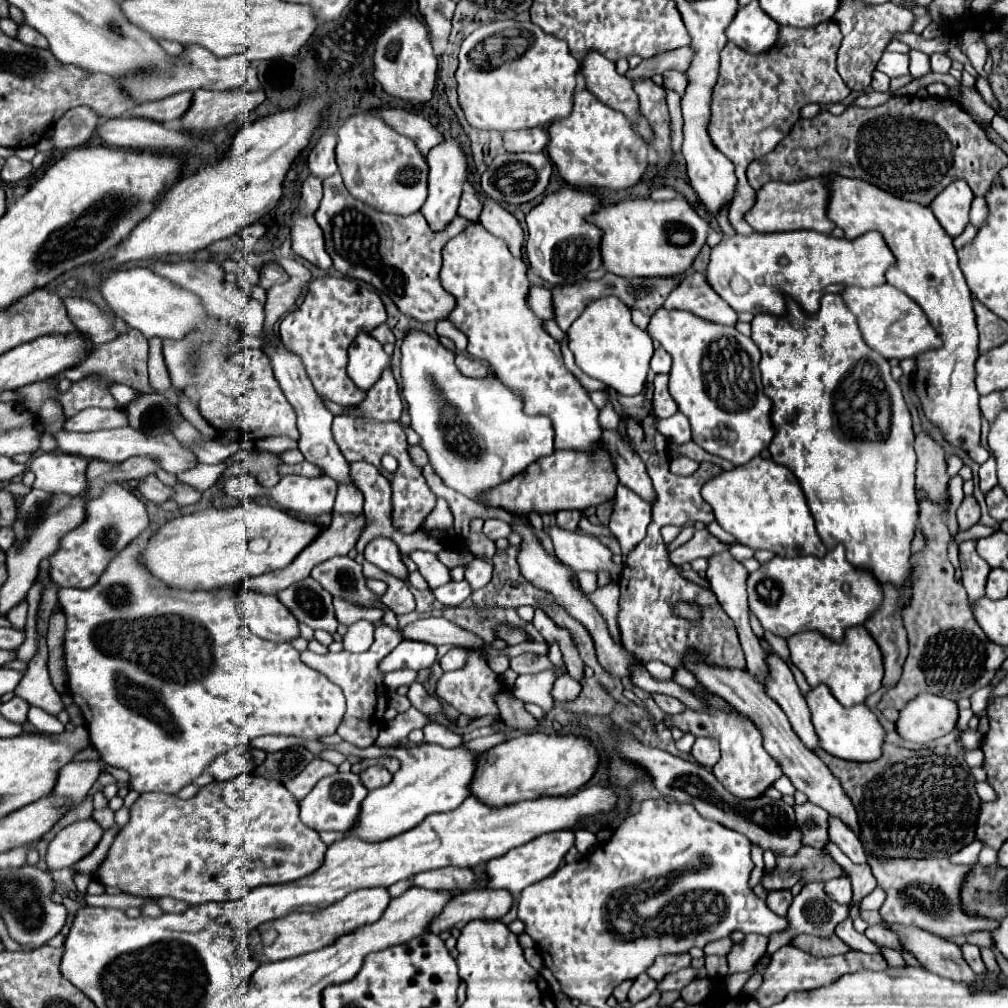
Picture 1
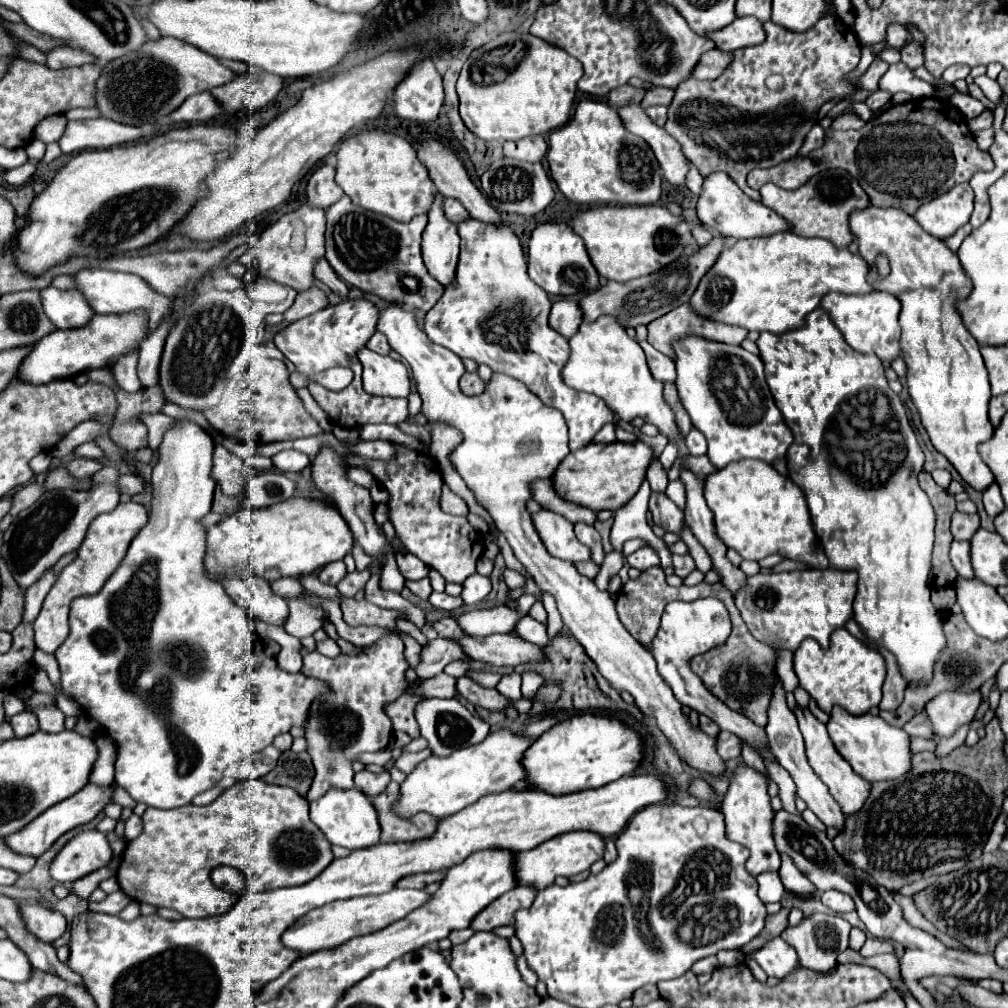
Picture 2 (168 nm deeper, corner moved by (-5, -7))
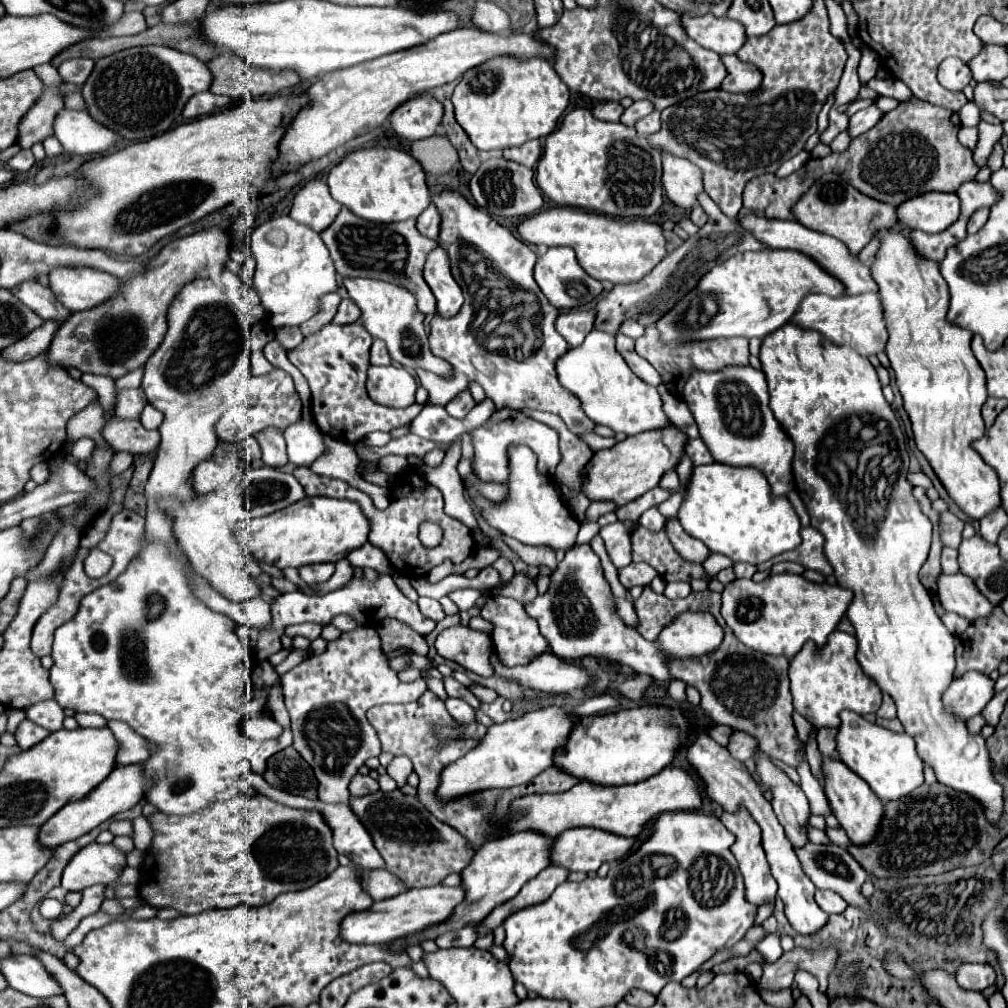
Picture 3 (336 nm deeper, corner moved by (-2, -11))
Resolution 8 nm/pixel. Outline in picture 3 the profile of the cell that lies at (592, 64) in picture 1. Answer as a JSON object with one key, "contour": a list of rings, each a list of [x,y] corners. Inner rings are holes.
{"contour":[[[663,154],[663,188],[675,206],[691,210],[703,192],[701,168],[689,160]]]}

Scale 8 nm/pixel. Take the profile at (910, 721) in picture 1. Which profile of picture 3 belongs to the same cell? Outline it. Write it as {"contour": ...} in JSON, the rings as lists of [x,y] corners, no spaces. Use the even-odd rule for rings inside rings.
{"contour":[[[967,672],[965,676],[955,678],[949,690],[943,694],[945,706],[955,716],[969,720],[971,716],[979,714],[985,704],[993,698],[993,686],[995,682],[989,676],[981,672]]]}

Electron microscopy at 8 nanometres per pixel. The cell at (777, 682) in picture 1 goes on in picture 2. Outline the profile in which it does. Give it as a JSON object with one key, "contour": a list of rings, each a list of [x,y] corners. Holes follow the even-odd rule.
{"contour":[[[796,704],[794,708],[794,714],[798,718],[798,726],[800,726],[800,732],[804,736],[804,744],[806,744],[806,756],[808,756],[808,764],[812,764],[812,770],[816,772],[816,776],[820,776],[820,780],[828,786],[830,794],[834,796],[834,800],[842,806],[842,812],[848,816],[848,814],[854,814],[862,808],[864,800],[868,798],[868,790],[870,790],[870,782],[864,780],[862,776],[858,776],[850,764],[836,752],[828,732],[826,732],[826,726],[808,710],[808,708],[800,708]]]}

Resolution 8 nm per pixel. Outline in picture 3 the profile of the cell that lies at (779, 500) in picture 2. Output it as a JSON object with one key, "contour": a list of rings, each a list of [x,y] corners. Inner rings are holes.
{"contour":[[[713,462],[707,466],[695,466],[685,488],[677,520],[681,522],[683,530],[689,536],[699,538],[711,552],[723,554],[731,558],[733,562],[749,562],[757,566],[801,544],[801,536],[799,536],[801,526],[793,506],[789,504],[787,498],[775,498],[771,494],[771,486],[767,484],[765,476],[757,472],[757,468],[733,468],[719,462]]]}

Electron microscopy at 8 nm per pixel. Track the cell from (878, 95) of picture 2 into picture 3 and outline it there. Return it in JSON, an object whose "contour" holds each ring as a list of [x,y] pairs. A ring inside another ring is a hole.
{"contour":[[[871,104],[869,108],[859,110],[857,114],[853,114],[853,116],[849,118],[849,126],[847,126],[849,136],[855,138],[855,136],[861,136],[863,132],[871,130],[871,128],[879,122],[881,116],[883,116],[883,112],[881,112],[877,106],[873,106],[873,104]]]}

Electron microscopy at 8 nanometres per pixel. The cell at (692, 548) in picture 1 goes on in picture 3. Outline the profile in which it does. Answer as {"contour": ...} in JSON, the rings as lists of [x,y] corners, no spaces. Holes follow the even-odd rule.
{"contour":[[[637,526],[637,530],[631,532],[631,542],[633,562],[647,562],[667,582],[689,582],[693,578],[707,578],[707,572],[701,564],[687,562],[677,554],[665,532],[651,532],[643,526]]]}

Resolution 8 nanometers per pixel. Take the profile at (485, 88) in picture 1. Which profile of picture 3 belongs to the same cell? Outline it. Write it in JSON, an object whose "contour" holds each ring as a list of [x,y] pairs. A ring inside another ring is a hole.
{"contour":[[[493,58],[483,66],[469,70],[455,86],[451,100],[455,106],[455,120],[479,150],[505,150],[521,146],[533,138],[549,136],[557,128],[557,122],[569,104],[569,88],[547,60],[521,62],[515,58]]]}

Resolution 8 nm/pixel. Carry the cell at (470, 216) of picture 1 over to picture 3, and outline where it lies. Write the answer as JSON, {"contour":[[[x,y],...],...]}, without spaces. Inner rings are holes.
{"contour":[[[431,204],[419,218],[417,218],[417,230],[431,238],[431,240],[437,240],[437,234],[439,234],[439,224],[441,224],[441,216],[437,212],[437,208]]]}

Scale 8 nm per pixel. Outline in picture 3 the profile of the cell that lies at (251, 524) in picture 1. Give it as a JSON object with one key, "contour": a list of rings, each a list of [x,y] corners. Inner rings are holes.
{"contour":[[[329,496],[303,498],[297,504],[275,512],[271,516],[255,518],[249,532],[235,534],[241,546],[247,546],[259,560],[273,564],[277,568],[299,568],[317,562],[337,562],[345,558],[351,550],[363,546],[369,534],[369,520],[361,506],[353,500],[339,500]]]}

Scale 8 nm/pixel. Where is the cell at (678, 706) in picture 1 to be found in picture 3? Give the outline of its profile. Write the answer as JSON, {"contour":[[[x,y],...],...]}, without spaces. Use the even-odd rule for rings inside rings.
{"contour":[[[721,724],[709,728],[709,736],[711,736],[717,744],[721,744],[721,746],[727,746],[731,732],[733,732],[733,728],[729,728],[729,726],[721,726]]]}

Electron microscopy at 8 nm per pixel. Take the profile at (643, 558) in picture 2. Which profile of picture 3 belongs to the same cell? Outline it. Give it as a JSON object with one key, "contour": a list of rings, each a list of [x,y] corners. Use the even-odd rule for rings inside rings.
{"contour":[[[645,562],[631,564],[629,568],[621,568],[617,572],[619,572],[619,582],[627,590],[633,588],[633,586],[647,586],[657,576],[657,572],[653,572],[653,568],[649,564],[645,564]]]}

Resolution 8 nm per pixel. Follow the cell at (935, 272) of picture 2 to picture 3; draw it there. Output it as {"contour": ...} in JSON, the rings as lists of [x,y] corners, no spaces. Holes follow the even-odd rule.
{"contour":[[[879,230],[875,234],[881,238],[881,246],[875,254],[871,264],[873,280],[879,286],[879,296],[889,328],[889,342],[887,342],[887,356],[891,360],[891,368],[897,376],[897,386],[903,396],[905,412],[911,420],[911,430],[919,452],[929,460],[931,468],[935,470],[939,482],[945,486],[951,500],[973,520],[981,520],[983,516],[991,514],[1001,506],[999,496],[999,480],[997,472],[989,468],[971,448],[971,442],[985,434],[985,424],[981,418],[981,406],[987,400],[985,388],[985,372],[977,364],[977,358],[971,352],[971,338],[973,334],[965,328],[957,328],[949,324],[947,310],[949,310],[949,292],[945,288],[945,280],[941,280],[939,264],[923,260],[909,244],[909,238],[893,230]]]}

